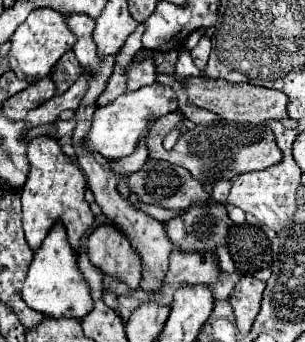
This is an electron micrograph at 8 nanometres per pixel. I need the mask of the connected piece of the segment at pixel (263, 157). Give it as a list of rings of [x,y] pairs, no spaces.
[[[172,111],[158,119],[152,129],[146,135],[148,153],[152,159],[164,159],[174,165],[182,165],[192,173],[194,179],[200,183],[204,181],[216,181],[216,179],[232,179],[246,171],[256,171],[264,167],[272,167],[282,159],[282,151],[276,147],[272,133],[266,127],[254,127],[254,125],[234,125],[226,121],[196,125],[194,129],[186,129],[180,133],[176,145],[172,149],[164,149],[162,141],[170,131],[178,131],[180,123],[186,121],[186,115],[182,111]]]

